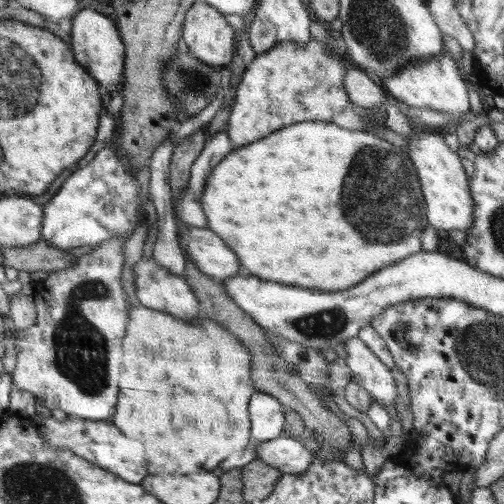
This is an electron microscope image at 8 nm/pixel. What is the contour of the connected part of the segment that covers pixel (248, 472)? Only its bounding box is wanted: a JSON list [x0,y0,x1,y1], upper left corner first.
[242,458,283,503]

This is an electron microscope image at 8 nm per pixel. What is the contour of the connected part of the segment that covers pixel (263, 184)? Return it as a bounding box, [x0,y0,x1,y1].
[202,121,429,291]

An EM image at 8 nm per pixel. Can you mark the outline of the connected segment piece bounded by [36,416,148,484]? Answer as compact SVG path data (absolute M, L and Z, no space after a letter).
M64 416L62 419L65 420L60 422L53 417L36 419L36 424L46 444L60 448L60 450L70 450L80 458L121 476L126 479L126 482L138 484L146 478L148 470L146 470L144 446L122 434L120 429L110 422L111 420L89 420L70 416Z

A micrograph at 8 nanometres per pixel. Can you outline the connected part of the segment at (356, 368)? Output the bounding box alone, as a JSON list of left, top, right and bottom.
[344,336,398,405]

